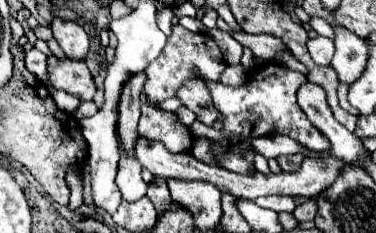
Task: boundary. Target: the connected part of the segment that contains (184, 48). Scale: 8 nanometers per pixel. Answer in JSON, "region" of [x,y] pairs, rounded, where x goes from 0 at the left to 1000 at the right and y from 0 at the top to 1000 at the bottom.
{"region":[[[463,107],[457,116],[457,150],[447,163],[431,227],[388,296],[388,313],[394,313],[394,339],[383,356],[388,425],[404,451],[420,451],[436,425],[463,416],[468,391],[473,391],[468,373],[479,356],[489,356],[500,339],[516,339],[516,296],[527,296],[527,322],[537,339],[548,339],[548,348],[585,348],[585,322],[601,296],[596,236],[590,236],[585,202],[574,193],[574,176],[559,150],[548,150],[548,142],[511,142],[511,133],[489,124],[484,107]]]}

